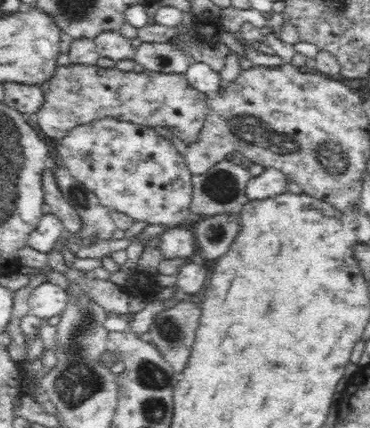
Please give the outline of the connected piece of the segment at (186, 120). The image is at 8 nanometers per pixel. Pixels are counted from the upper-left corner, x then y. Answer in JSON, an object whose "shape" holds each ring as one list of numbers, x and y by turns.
{"shape":[[70,64,58,66,50,79,39,86,43,92,44,103,36,113,37,123,41,131,54,140,66,137,74,127,90,125,100,119,110,117,144,127,164,127,172,131,172,135,178,137,180,143,189,147,200,141,200,133,208,123,208,115,212,113,212,108,210,108,212,94,202,92,196,86,192,86,185,73,169,74,150,70,136,73,136,71,121,71,116,66,113,69,103,69,97,65]]}

